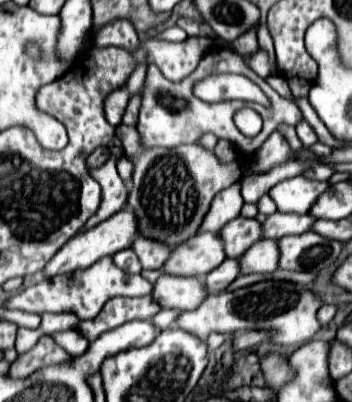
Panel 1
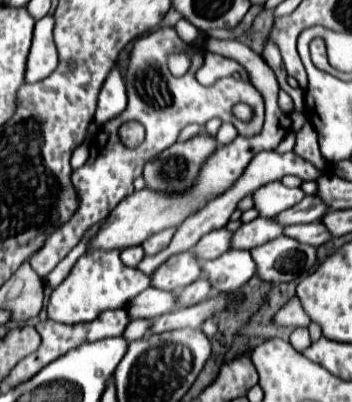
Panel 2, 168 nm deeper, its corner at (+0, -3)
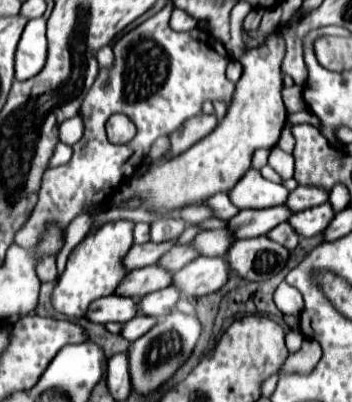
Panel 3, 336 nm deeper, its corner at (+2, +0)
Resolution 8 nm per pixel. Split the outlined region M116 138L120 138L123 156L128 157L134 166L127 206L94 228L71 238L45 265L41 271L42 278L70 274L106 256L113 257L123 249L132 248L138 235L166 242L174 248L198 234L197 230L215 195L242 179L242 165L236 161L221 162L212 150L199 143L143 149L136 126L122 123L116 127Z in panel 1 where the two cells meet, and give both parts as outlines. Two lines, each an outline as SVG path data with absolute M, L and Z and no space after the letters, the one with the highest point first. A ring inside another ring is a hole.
M122 123L116 127L116 138L120 138L123 156L134 166L127 206L135 213L138 235L166 242L172 248L197 235L215 195L242 179L242 165L221 162L212 150L199 143L143 149L136 126Z
M130 206L123 207L107 220L97 224L94 228L86 230L85 233L78 234L71 238L70 242L64 244L58 254L53 255L51 261L45 265L45 269L41 271L44 279L54 278L57 275L70 274L77 269L85 269L85 267L95 264L99 259L106 256L113 257L114 254L126 248L132 248L132 244L136 236L138 236L139 228L135 213L132 212Z

